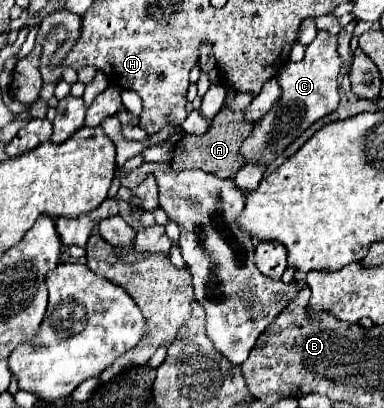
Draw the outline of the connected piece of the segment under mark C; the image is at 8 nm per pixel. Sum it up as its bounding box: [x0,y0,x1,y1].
[240,32,342,166]

